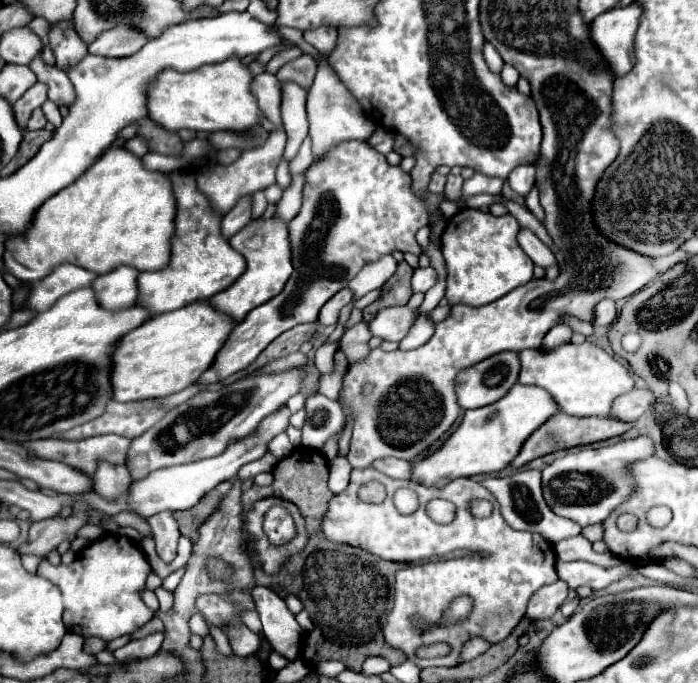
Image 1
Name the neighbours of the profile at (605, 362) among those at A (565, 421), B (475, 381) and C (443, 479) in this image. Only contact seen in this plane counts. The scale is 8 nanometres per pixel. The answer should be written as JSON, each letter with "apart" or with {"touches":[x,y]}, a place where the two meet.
{"A":{"touches":[581,416]},"B":{"touches":[520,367]},"C":{"touches":[541,388]}}

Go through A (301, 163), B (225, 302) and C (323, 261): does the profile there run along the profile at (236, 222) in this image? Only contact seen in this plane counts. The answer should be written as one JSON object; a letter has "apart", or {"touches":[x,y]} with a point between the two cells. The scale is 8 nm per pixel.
{"A":"apart","B":{"touches":[238,230]},"C":"apart"}

